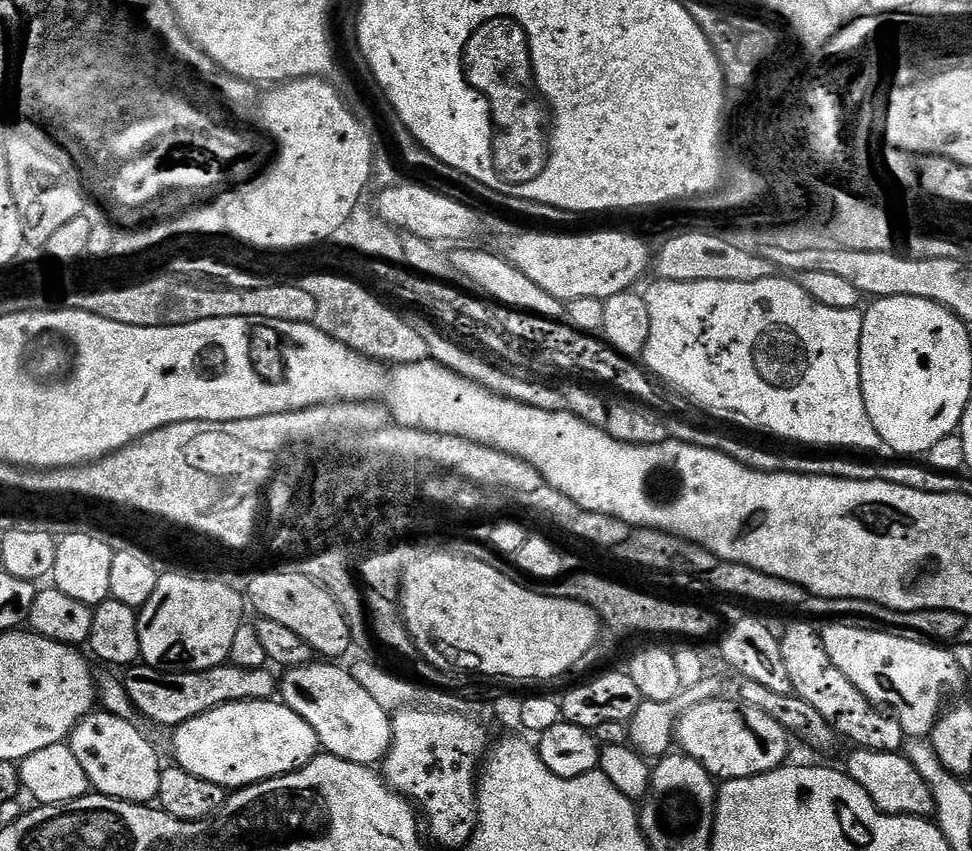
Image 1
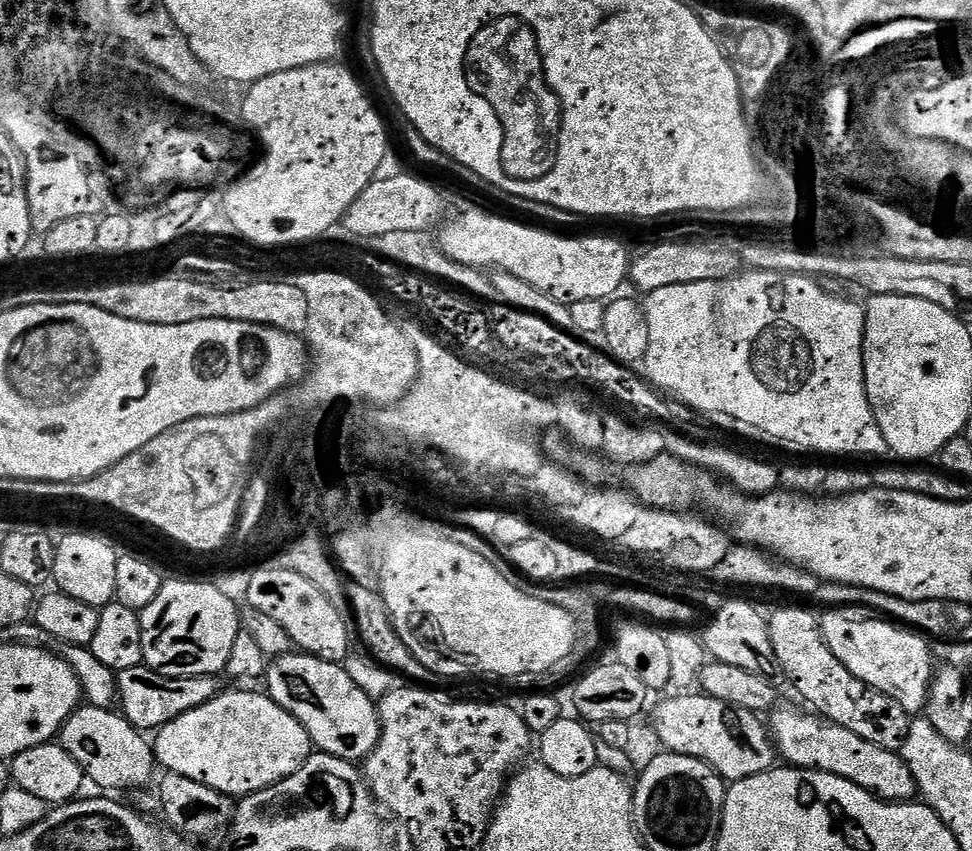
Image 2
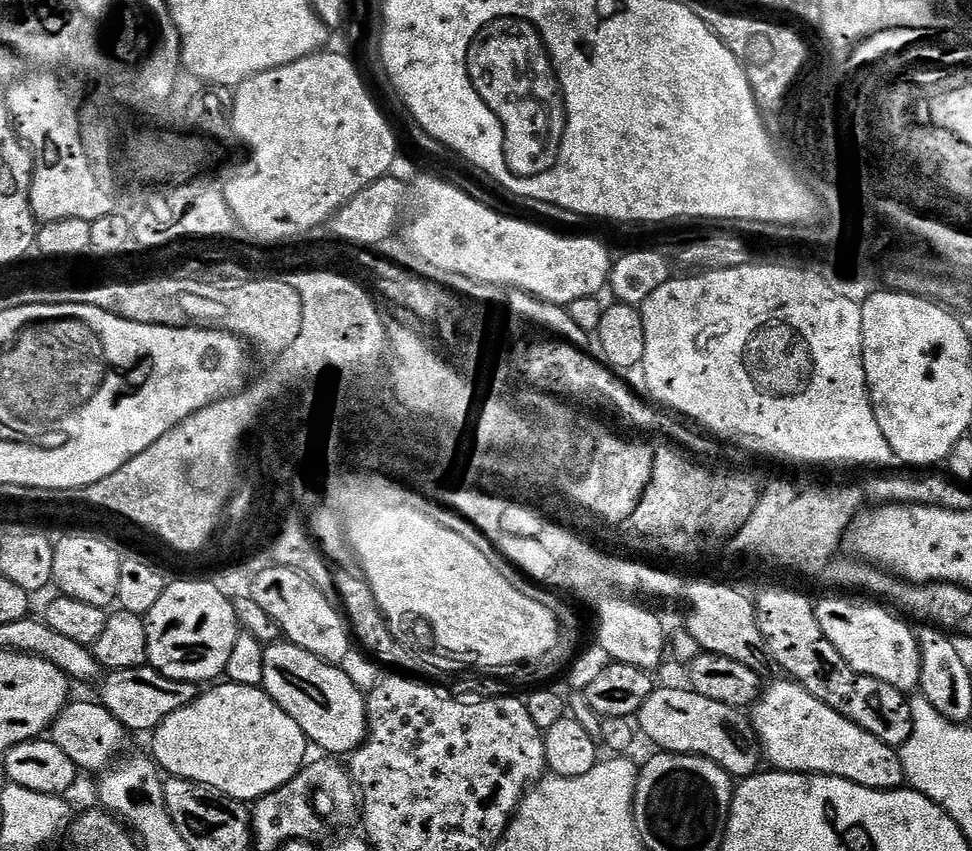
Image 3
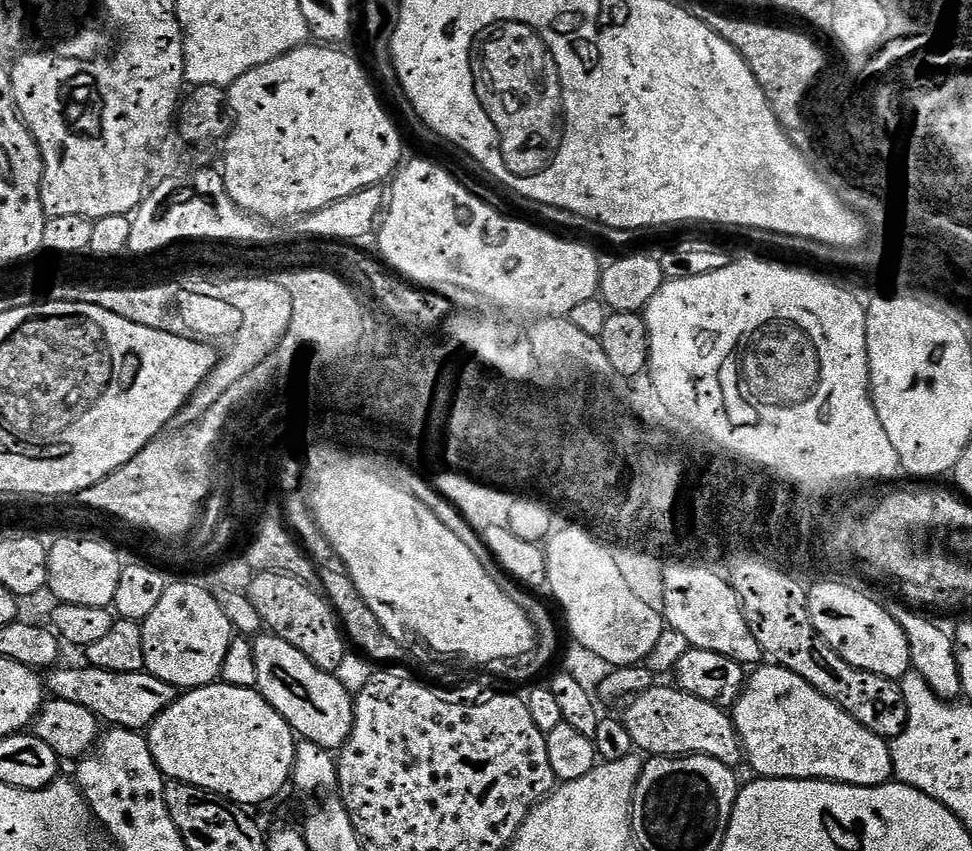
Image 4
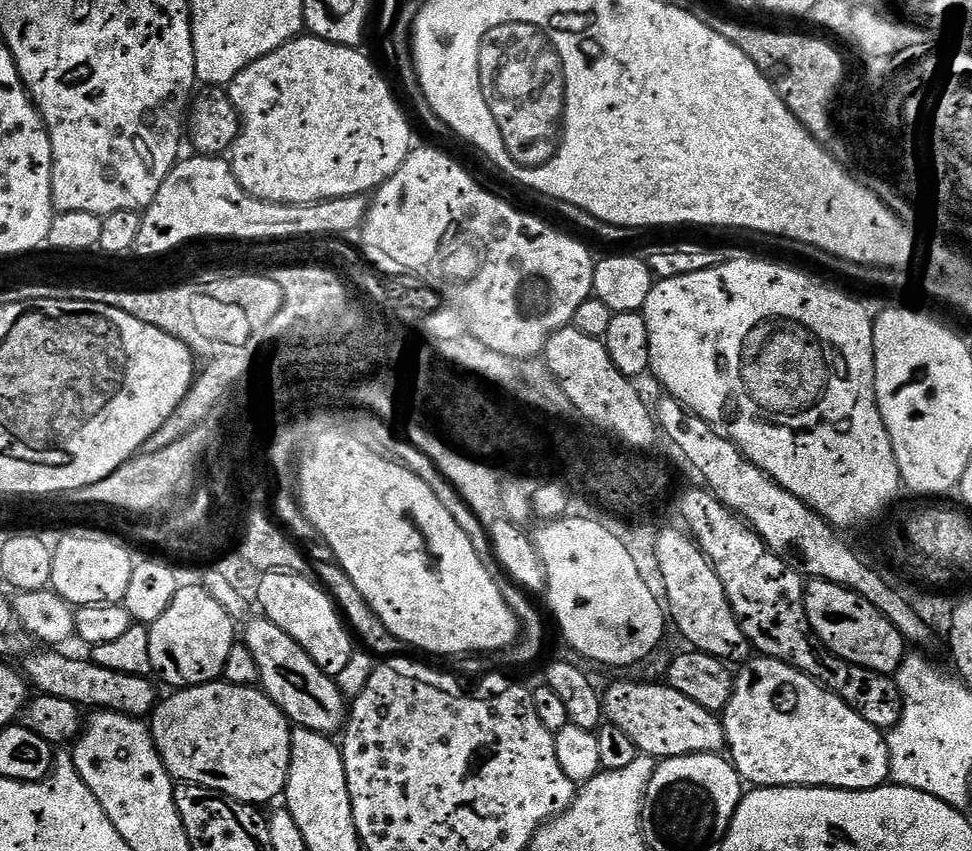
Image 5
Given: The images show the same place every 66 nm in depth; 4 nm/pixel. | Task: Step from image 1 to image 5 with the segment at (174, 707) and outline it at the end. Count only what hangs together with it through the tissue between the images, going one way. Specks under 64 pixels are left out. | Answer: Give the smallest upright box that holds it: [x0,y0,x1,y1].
[23,650,158,718]

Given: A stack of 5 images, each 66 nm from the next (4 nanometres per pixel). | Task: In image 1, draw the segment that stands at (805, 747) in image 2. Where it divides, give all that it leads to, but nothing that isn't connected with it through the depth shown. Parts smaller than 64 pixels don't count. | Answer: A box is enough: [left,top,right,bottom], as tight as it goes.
[846,748,935,817]

